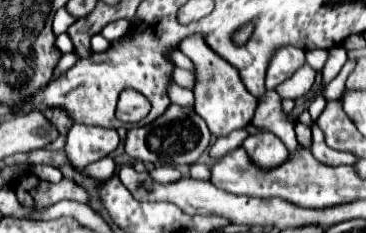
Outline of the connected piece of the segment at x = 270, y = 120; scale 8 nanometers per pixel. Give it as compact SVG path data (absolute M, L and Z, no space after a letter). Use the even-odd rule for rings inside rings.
M269 90L267 96L263 96L263 100L259 100L259 108L255 112L253 124L271 130L287 146L289 154L295 154L295 150L301 148L301 144L297 142L295 134L291 132L289 122L285 122L281 101L281 96L277 94L277 90Z

